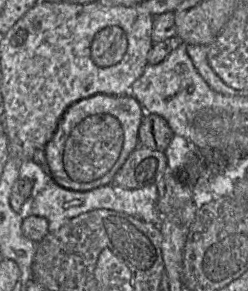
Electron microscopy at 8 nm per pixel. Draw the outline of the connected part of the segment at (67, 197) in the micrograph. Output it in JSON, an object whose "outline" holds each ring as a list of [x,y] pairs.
{"outline":[[[42,181],[42,184],[37,183],[37,191],[34,194],[31,215],[47,219],[49,232],[58,230],[70,219],[82,213],[96,209],[123,212],[159,226],[162,216],[157,209],[157,200],[158,188],[156,183],[136,189],[126,189],[114,184],[107,184],[89,191],[75,191],[62,187],[52,181]]]}

